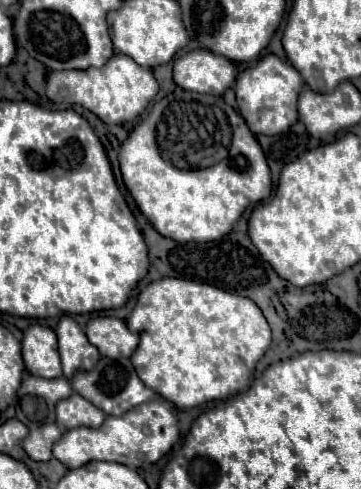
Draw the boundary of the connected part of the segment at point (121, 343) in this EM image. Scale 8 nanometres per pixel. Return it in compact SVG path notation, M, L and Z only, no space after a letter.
M112 316L92 318L86 326L86 336L100 350L100 354L108 358L128 358L140 340L138 334L128 330L124 320Z

